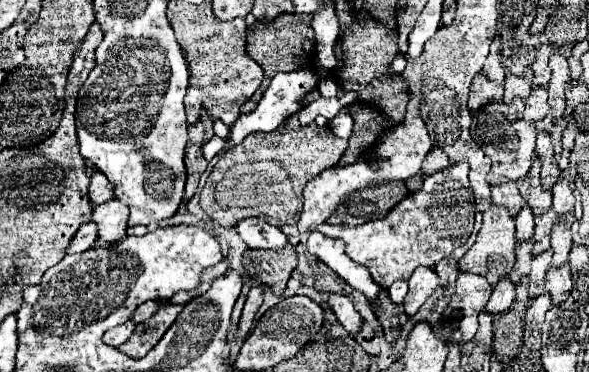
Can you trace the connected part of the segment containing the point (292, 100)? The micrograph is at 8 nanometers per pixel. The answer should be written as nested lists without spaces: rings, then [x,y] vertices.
[[[301,69],[301,71],[295,71],[295,73],[277,73],[271,81],[271,85],[267,87],[267,91],[263,93],[263,99],[259,101],[259,107],[255,111],[251,111],[249,115],[241,115],[235,125],[231,127],[229,131],[229,147],[237,145],[239,141],[243,141],[249,133],[259,133],[259,131],[273,131],[275,127],[281,125],[281,121],[285,121],[287,117],[291,117],[295,111],[299,111],[299,101],[303,99],[303,95],[311,89],[315,89],[319,83],[319,75],[307,71],[307,69]]]

